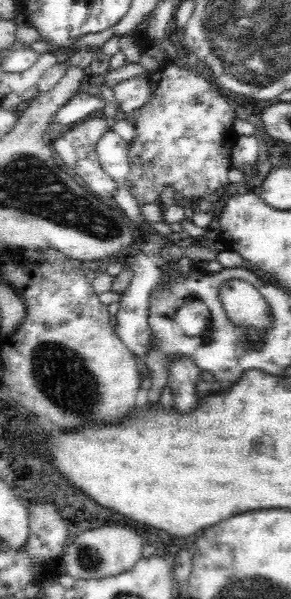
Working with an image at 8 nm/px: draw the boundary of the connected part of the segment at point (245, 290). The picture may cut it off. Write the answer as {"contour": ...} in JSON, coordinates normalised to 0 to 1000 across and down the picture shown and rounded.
{"contour":[[[794,467],[756,484],[756,501],[780,526],[808,543],[921,546],[924,513],[893,487],[835,467]]]}

